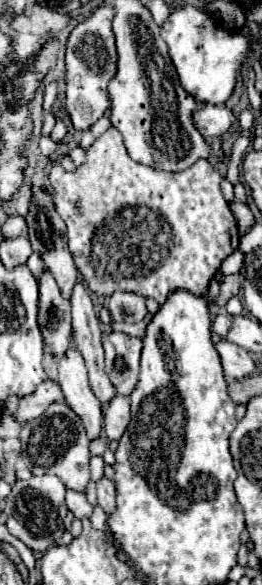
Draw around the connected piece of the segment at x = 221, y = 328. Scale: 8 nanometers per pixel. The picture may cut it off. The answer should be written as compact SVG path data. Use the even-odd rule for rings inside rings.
M219 313L219 315L215 317L211 329L213 329L219 337L225 337L225 335L229 333L229 329L231 329L231 315L227 315L227 313Z

